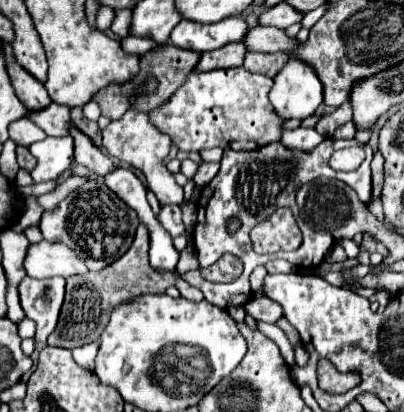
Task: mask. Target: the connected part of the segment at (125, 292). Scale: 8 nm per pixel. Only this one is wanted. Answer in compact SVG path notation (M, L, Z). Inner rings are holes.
M141 224L137 228L137 234L135 234L135 240L133 240L131 248L117 262L113 262L111 266L107 266L107 268L103 268L99 272L85 272L85 274L71 276L67 280L67 294L65 294L63 310L61 310L61 316L59 316L59 326L49 336L47 344L73 350L77 346L85 346L85 344L97 342L101 332L103 332L103 328L109 322L109 314L111 314L113 306L117 306L119 302L129 300L133 296L139 296L143 292L157 292L157 294L165 292L169 286L177 286L181 296L187 298L187 300L195 300L195 302L203 300L203 292L195 290L181 276L165 276L163 272L157 272L157 270L153 270L149 266L149 258L147 258L147 228Z

